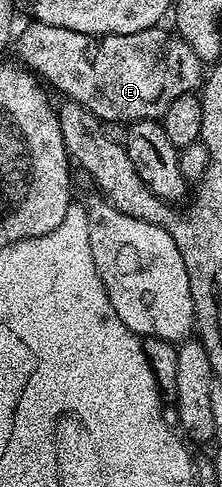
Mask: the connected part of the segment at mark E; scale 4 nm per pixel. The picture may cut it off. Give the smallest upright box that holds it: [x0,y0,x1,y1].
[16,22,204,126]

